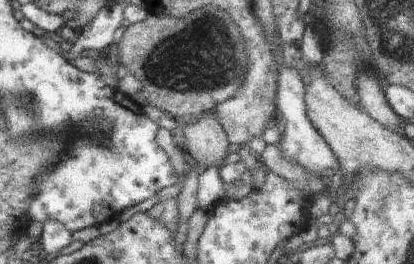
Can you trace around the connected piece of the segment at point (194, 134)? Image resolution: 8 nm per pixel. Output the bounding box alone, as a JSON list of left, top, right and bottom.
[180,112,232,172]

